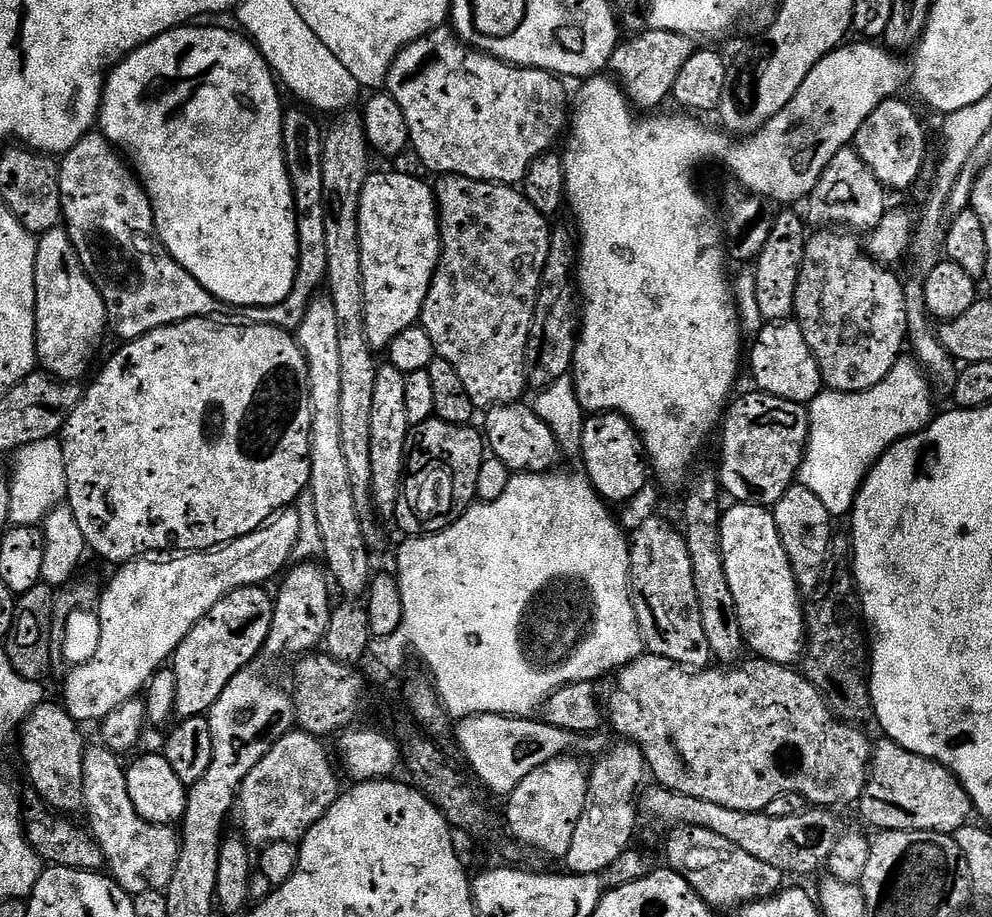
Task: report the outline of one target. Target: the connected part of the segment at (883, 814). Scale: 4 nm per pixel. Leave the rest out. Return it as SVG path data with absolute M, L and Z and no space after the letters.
M887 738L875 741L868 784L858 801L859 808L866 823L885 832L954 834L969 823L968 815L974 812L972 799L950 769L943 768L930 758L922 758Z

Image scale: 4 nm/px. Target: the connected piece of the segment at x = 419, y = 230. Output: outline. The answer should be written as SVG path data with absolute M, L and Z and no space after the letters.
M376 172L369 175L360 195L360 253L364 283L364 329L373 350L387 349L402 330L413 327L420 319L426 294L440 260L440 222L431 183L423 184L416 176L404 172Z

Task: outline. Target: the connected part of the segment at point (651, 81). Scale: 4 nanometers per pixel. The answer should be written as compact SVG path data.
M644 30L641 36L627 40L616 45L610 65L611 71L617 72L615 75L619 83L631 94L635 107L657 109L654 107L671 97L672 87L682 71L682 66L686 66L686 62L691 58L694 51L693 37L677 32Z

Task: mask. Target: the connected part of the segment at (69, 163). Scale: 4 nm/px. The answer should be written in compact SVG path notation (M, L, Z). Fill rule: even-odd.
M93 130L87 136L83 136L80 141L73 146L70 151L63 153L60 165L60 207L62 209L62 224L68 233L70 242L80 259L80 265L84 268L84 273L92 279L92 284L98 290L102 302L108 311L108 328L116 331L121 341L136 340L139 336L144 336L148 332L153 332L159 328L165 328L171 324L177 324L190 318L199 316L215 317L222 305L214 294L210 294L203 286L195 280L183 266L174 259L164 248L164 243L160 241L156 234L156 219L152 213L152 203L145 192L143 184L140 183L135 171L122 159L121 153L105 138L99 131Z

